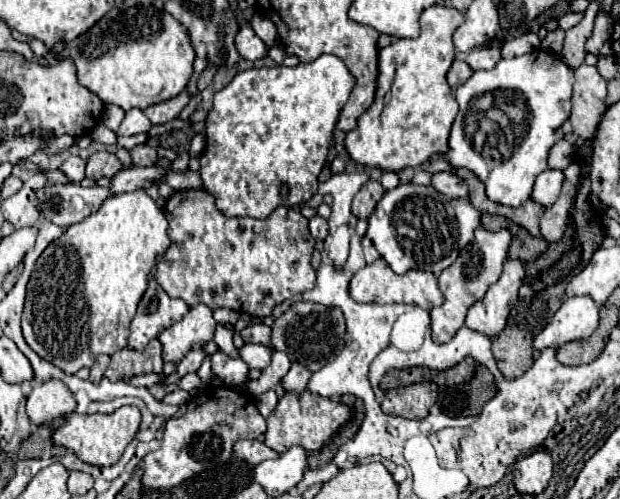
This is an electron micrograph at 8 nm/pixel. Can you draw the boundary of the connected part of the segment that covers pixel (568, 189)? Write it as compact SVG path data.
M578 163L568 165L564 175L566 175L566 179L564 179L562 193L560 193L558 201L546 209L542 223L540 223L542 237L548 243L554 243L554 241L562 239L562 235L564 235L564 229L570 219L570 209L572 209L572 203L574 203L578 185L580 185L580 165Z

